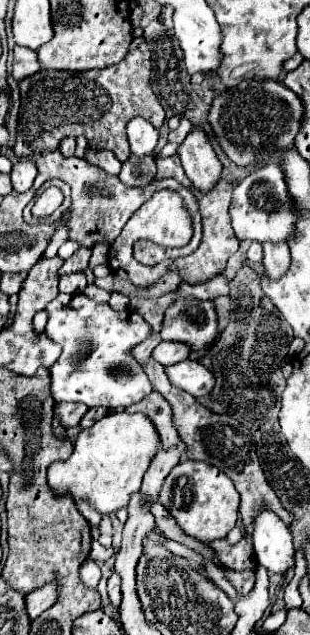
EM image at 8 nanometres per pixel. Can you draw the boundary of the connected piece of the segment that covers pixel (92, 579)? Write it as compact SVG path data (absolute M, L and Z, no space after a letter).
M86 560L80 568L80 576L82 576L82 582L88 586L88 588L96 588L98 586L98 580L100 580L100 568L96 566L94 560Z

